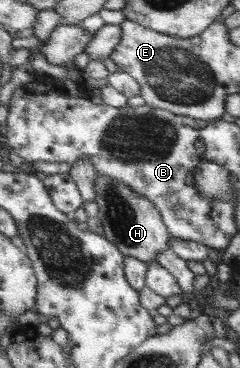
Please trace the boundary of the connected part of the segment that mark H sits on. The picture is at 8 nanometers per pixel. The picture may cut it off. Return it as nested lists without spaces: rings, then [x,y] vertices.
[[[99,174],[96,181],[100,213],[98,215],[104,226],[104,235],[118,244],[126,256],[133,256],[146,262],[157,262],[162,251],[171,249],[173,235],[166,224],[160,209],[147,196],[132,190],[126,183],[115,181],[109,176]]]

